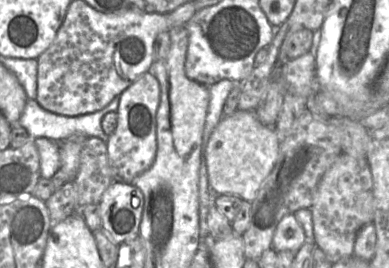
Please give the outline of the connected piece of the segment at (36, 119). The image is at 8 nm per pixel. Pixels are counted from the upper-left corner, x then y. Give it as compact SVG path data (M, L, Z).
M116 96L106 107L94 113L63 116L43 109L36 100L28 99L18 124L27 130L31 139L63 142L98 137L107 144L109 136L102 129L102 118L109 112L116 112L119 103L120 96Z

